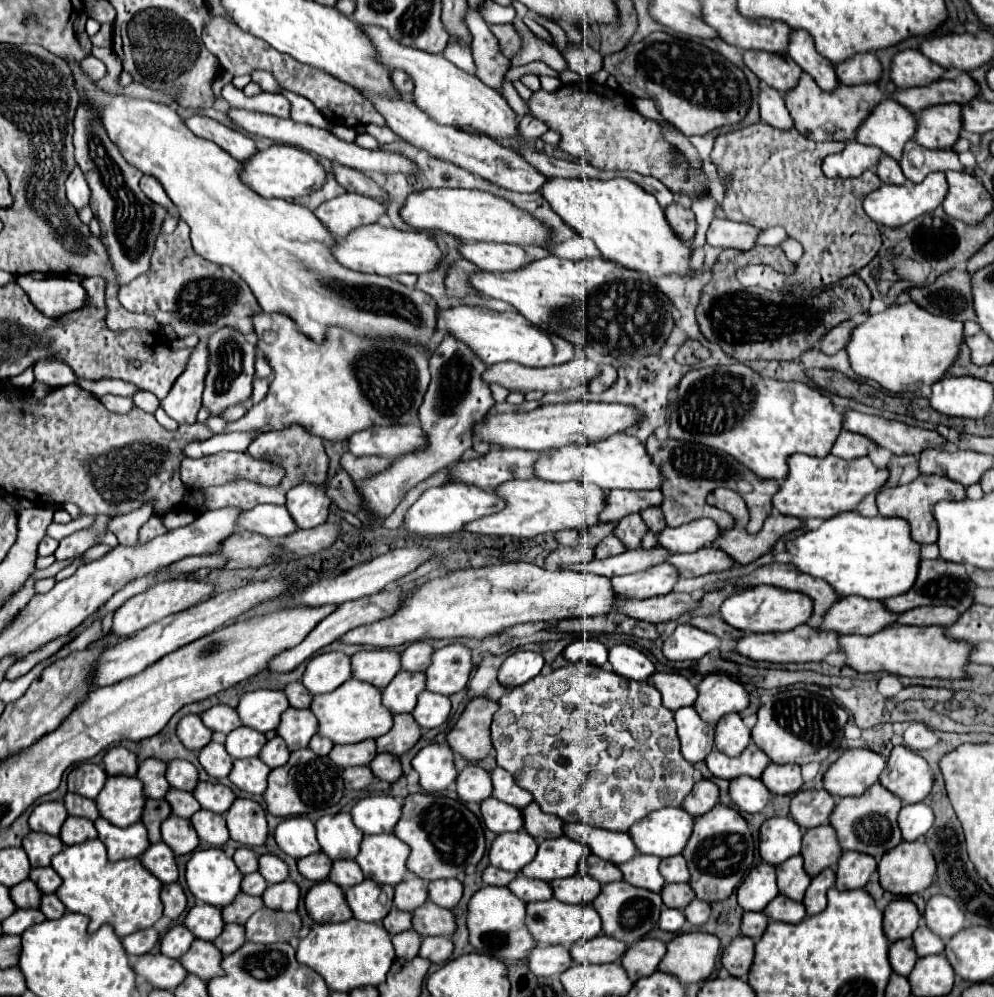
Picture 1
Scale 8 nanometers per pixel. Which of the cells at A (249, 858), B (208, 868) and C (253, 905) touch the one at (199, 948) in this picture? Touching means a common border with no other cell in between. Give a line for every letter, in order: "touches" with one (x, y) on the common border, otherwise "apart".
A: apart
B: apart
C: apart

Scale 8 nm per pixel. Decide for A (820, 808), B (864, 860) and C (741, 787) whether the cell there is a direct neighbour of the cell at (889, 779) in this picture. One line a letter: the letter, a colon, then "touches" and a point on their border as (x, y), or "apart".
A: apart
B: apart
C: apart

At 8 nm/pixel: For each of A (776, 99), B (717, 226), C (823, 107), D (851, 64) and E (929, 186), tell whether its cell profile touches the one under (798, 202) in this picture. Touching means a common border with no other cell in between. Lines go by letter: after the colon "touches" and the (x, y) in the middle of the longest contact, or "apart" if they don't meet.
A: touches (775, 127)
B: touches (744, 223)
C: touches (814, 139)
D: apart
E: touches (864, 208)

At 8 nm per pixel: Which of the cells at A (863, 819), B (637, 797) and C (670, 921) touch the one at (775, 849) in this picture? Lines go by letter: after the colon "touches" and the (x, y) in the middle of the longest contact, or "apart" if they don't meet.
A: apart
B: apart
C: apart

